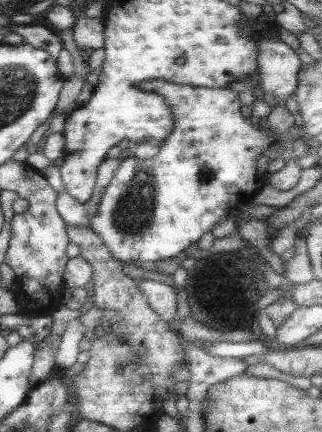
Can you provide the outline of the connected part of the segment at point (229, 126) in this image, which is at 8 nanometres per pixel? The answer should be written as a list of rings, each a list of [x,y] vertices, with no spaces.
[[[151,80],[141,82],[140,88],[164,97],[173,112],[173,131],[154,156],[144,160],[129,154],[122,157],[114,178],[100,199],[98,213],[90,217],[88,226],[103,238],[111,256],[123,264],[173,258],[198,242],[200,236],[212,230],[224,215],[239,209],[243,195],[254,194],[259,189],[268,174],[270,162],[279,153],[281,138],[274,137],[267,123],[255,127],[250,119],[244,118],[240,113],[239,94],[226,87],[204,88]]]

